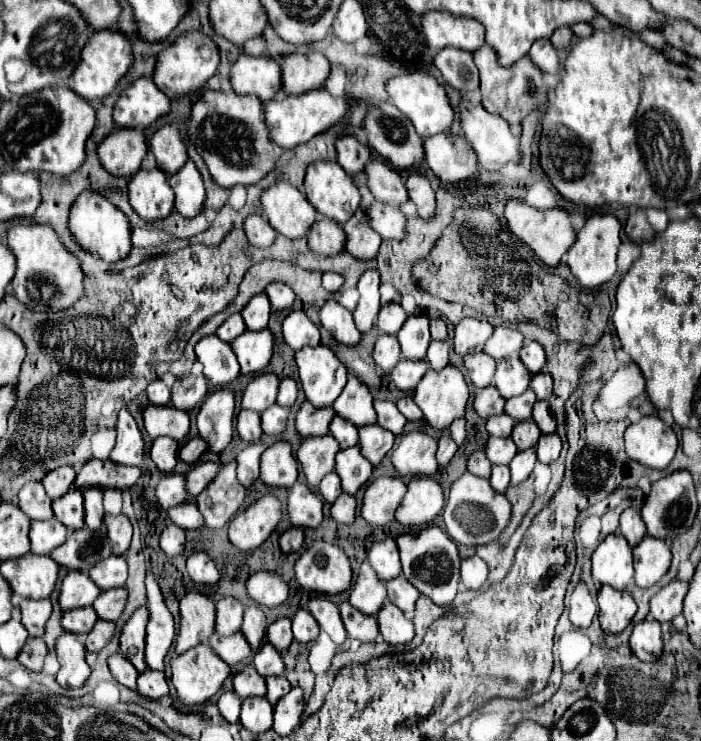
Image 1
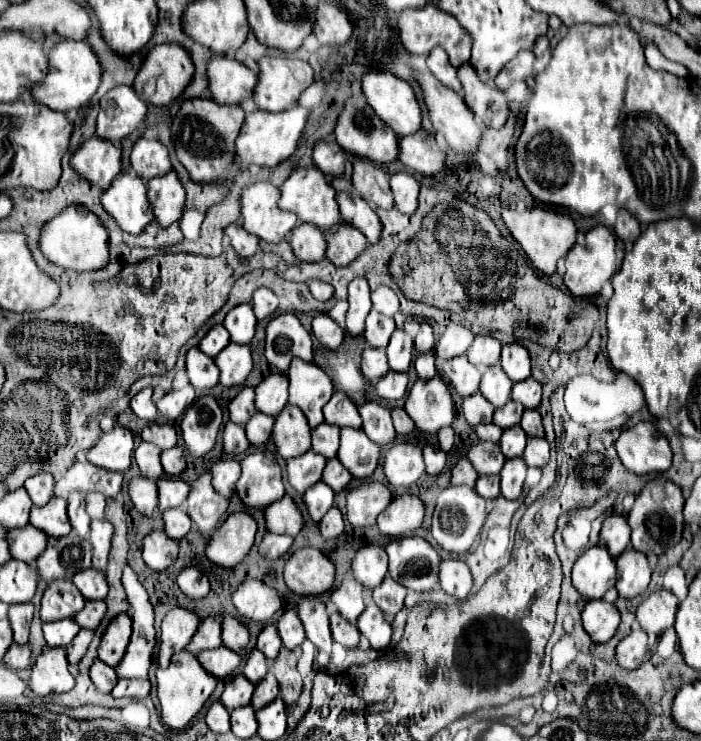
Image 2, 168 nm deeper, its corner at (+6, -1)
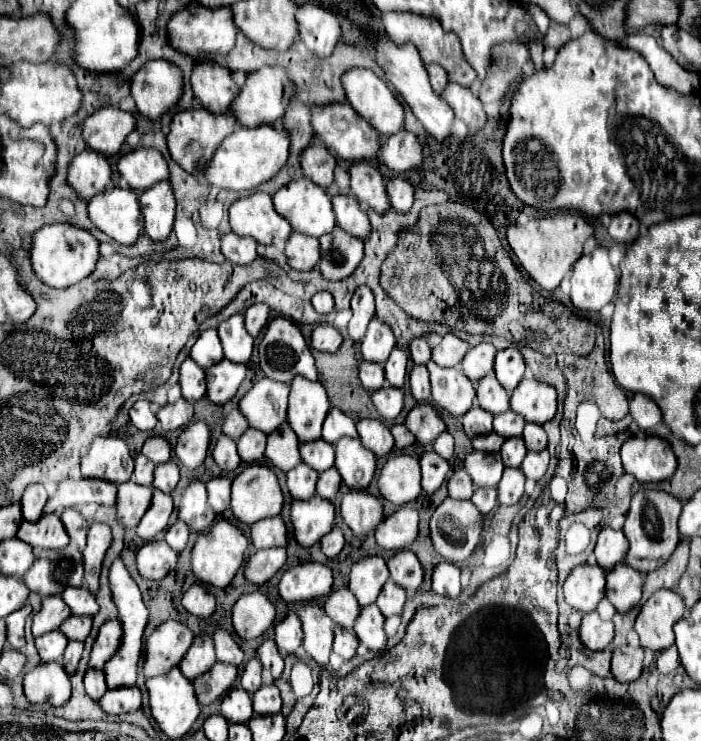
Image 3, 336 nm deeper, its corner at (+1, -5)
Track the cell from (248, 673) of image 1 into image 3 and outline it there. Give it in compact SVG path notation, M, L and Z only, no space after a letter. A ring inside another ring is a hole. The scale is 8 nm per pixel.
M235 687L231 689L223 701L221 701L221 715L229 721L229 723L247 723L253 717L253 703L251 703L251 695L241 689Z

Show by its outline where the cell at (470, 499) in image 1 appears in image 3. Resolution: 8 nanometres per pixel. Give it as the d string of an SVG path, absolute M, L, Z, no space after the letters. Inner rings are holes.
M445 499L431 515L429 537L433 549L451 563L465 561L479 543L483 515L471 501Z

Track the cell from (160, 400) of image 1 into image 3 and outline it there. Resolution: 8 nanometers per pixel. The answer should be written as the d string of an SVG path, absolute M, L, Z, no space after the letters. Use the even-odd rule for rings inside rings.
M137 401L129 411L129 421L141 431L151 431L157 425L157 417L151 413L149 401Z

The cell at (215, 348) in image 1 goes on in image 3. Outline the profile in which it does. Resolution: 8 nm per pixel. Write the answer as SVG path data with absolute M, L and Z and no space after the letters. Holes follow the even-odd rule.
M185 359L179 369L179 385L183 399L199 401L205 397L205 371L191 359Z

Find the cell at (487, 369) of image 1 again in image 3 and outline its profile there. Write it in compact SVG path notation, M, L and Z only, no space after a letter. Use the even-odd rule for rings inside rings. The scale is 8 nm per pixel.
M429 361L427 371L431 379L433 405L453 417L463 417L473 407L475 389L473 383L463 375L461 367L443 369Z

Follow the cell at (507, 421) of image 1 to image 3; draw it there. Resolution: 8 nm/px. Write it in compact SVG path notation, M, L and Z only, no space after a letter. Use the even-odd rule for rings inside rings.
M489 433L489 435L483 435L483 437L473 439L473 447L475 447L475 449L483 449L483 451L499 451L499 447L501 447L503 441L505 441L505 439L503 439L501 435Z

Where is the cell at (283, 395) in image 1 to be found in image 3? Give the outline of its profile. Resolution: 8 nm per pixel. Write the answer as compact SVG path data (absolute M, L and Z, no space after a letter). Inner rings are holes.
M261 379L239 401L239 411L249 427L269 435L287 419L287 395L289 383Z

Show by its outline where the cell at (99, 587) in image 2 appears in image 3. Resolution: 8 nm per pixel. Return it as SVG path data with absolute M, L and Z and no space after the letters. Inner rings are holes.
M67 587L61 593L61 597L71 609L71 615L95 615L97 613L97 601L89 593L87 587Z

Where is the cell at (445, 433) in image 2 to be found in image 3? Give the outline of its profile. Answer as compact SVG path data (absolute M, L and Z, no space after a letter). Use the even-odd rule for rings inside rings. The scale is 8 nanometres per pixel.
M445 431L435 443L433 443L433 451L439 453L443 459L451 459L453 455L453 435L449 431Z

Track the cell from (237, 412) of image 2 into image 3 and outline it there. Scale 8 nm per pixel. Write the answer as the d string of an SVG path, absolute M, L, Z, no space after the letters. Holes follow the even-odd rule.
M233 409L233 411L225 417L223 433L225 433L227 437L231 437L233 441L237 441L237 439L245 433L245 429L249 429L249 425L247 425L245 417L239 413L239 409Z

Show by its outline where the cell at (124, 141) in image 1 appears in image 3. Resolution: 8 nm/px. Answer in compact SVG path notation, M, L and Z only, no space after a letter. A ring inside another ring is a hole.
M83 151L69 163L67 185L79 193L81 199L91 199L103 193L111 181L111 167L97 151Z

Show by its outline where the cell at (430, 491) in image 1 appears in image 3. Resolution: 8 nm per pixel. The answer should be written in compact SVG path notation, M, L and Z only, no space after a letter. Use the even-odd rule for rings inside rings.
M401 507L393 515L385 517L385 521L375 529L377 545L385 551L407 549L415 537L419 527L419 515L411 507Z

